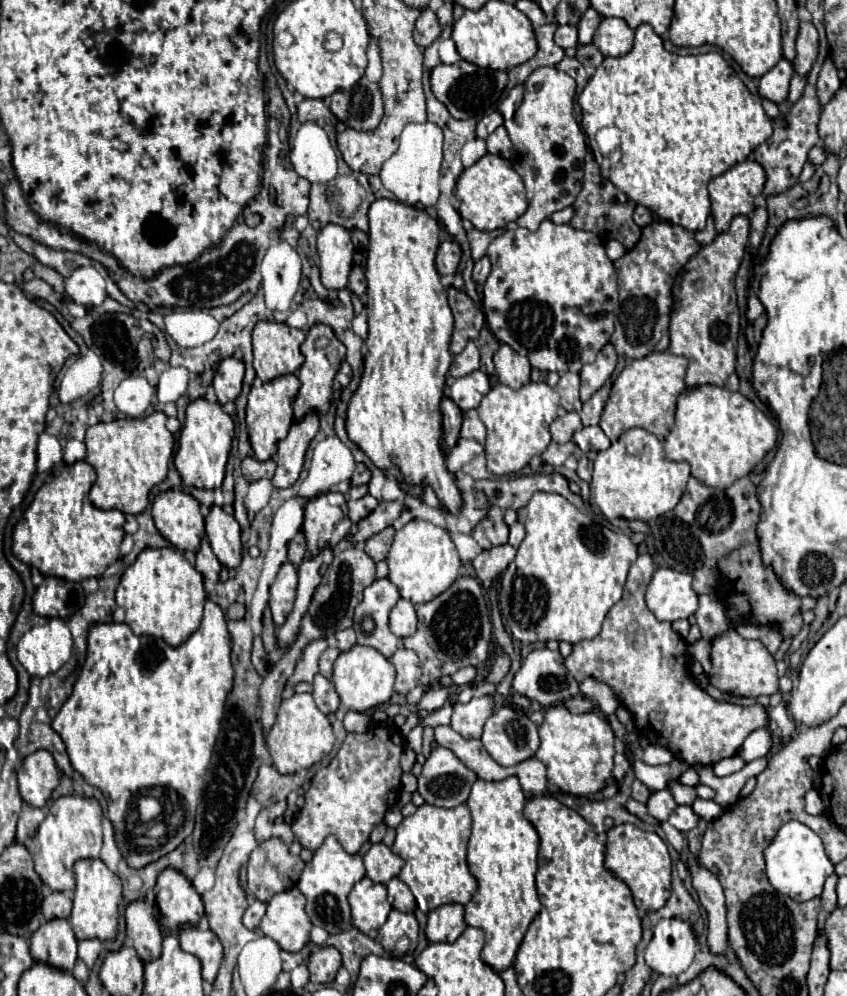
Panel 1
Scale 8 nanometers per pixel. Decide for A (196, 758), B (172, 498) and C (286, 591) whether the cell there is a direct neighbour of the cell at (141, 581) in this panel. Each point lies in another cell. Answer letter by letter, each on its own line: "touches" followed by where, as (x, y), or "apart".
A: touches (163, 638)
B: touches (176, 547)
C: apart

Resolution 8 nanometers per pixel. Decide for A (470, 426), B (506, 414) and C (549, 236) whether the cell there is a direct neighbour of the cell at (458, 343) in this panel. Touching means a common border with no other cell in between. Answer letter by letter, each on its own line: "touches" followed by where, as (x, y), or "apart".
A: apart
B: apart
C: touches (484, 315)

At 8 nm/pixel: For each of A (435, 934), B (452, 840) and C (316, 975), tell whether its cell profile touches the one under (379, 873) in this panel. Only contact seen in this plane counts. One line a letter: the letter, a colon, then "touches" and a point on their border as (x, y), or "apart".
A: apart
B: touches (399, 857)
C: apart

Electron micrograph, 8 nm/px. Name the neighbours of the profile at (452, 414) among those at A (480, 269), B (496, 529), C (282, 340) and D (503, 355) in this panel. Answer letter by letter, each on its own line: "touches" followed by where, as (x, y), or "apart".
A: apart
B: apart
C: apart
D: apart

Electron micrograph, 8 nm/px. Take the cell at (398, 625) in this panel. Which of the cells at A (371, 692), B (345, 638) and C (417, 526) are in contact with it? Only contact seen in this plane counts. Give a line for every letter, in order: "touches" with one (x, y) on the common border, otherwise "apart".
A: apart
B: apart
C: touches (407, 600)

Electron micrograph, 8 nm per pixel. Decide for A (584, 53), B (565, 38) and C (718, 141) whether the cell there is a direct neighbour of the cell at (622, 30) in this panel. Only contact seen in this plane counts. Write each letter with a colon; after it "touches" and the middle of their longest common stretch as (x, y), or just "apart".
A: touches (598, 49)
B: apart
C: touches (624, 53)

